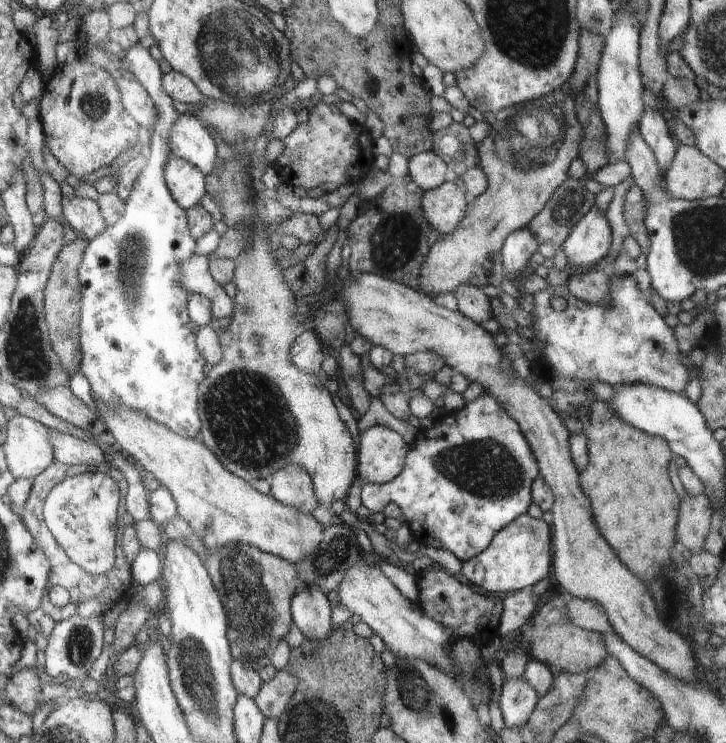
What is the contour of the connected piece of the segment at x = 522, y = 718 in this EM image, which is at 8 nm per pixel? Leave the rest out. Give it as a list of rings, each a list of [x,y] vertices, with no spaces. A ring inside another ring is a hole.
[[[523,677],[505,678],[498,704],[506,727],[526,724],[538,699],[535,689]]]

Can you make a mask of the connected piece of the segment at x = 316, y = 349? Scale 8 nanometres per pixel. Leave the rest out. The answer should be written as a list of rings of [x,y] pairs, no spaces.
[[[304,331],[290,347],[292,362],[302,371],[322,375],[320,365],[325,358],[319,337],[314,331]]]

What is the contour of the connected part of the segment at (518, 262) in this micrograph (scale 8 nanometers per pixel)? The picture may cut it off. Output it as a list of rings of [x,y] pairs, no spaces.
[[[527,227],[518,228],[506,237],[500,254],[504,272],[511,280],[529,270],[528,260],[536,250],[539,250],[538,240]]]

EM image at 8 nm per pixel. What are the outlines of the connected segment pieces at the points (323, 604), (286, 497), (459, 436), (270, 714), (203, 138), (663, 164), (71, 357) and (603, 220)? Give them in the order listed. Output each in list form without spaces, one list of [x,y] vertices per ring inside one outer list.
[[[300,583],[292,598],[291,611],[293,622],[308,640],[320,641],[334,630],[330,602],[318,587]]]
[[[282,466],[269,481],[270,494],[294,510],[311,513],[321,505],[317,500],[311,475],[303,466]]]
[[[483,392],[460,410],[451,412],[438,430],[427,432],[424,438],[413,442],[408,447],[404,468],[394,480],[384,484],[360,483],[360,498],[361,504],[374,513],[396,502],[410,528],[411,540],[420,546],[448,550],[467,561],[484,552],[499,530],[528,512],[531,486],[538,475],[538,462],[519,424],[494,396]]]
[[[287,670],[276,672],[274,679],[262,683],[253,699],[266,719],[277,719],[286,710],[297,684],[298,678]]]
[[[179,115],[173,124],[170,139],[174,156],[190,161],[205,176],[214,170],[217,162],[216,143],[194,115]]]
[[[646,108],[644,110],[644,116],[641,116],[639,122],[639,131],[644,142],[652,150],[656,164],[658,164],[662,177],[664,177],[664,172],[670,166],[677,146],[670,137],[671,133],[668,130],[666,119],[658,108]]]
[[[79,236],[66,244],[60,252],[60,258],[54,265],[54,276],[50,276],[50,288],[46,289],[45,320],[50,320],[50,340],[54,340],[54,352],[61,360],[62,369],[71,375],[81,370],[81,280],[80,266],[88,240]]]
[[[594,206],[572,225],[562,248],[567,263],[578,272],[586,272],[607,256],[611,242],[612,230],[606,212],[602,214]]]

